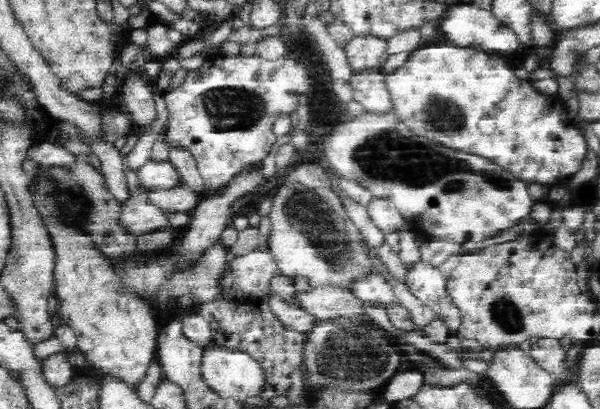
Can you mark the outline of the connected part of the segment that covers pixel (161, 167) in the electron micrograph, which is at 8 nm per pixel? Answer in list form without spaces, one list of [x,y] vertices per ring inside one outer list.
[[[149,159],[137,171],[139,184],[151,188],[187,188],[183,174],[171,160]]]

